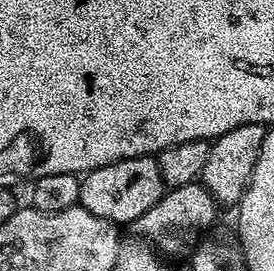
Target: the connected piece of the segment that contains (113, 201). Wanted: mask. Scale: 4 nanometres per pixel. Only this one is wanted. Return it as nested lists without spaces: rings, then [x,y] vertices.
[[[149,155],[121,159],[112,165],[97,167],[81,176],[79,204],[88,209],[88,213],[96,213],[96,217],[104,217],[119,225],[134,223],[152,205],[160,202],[168,188],[162,179],[157,158]]]

